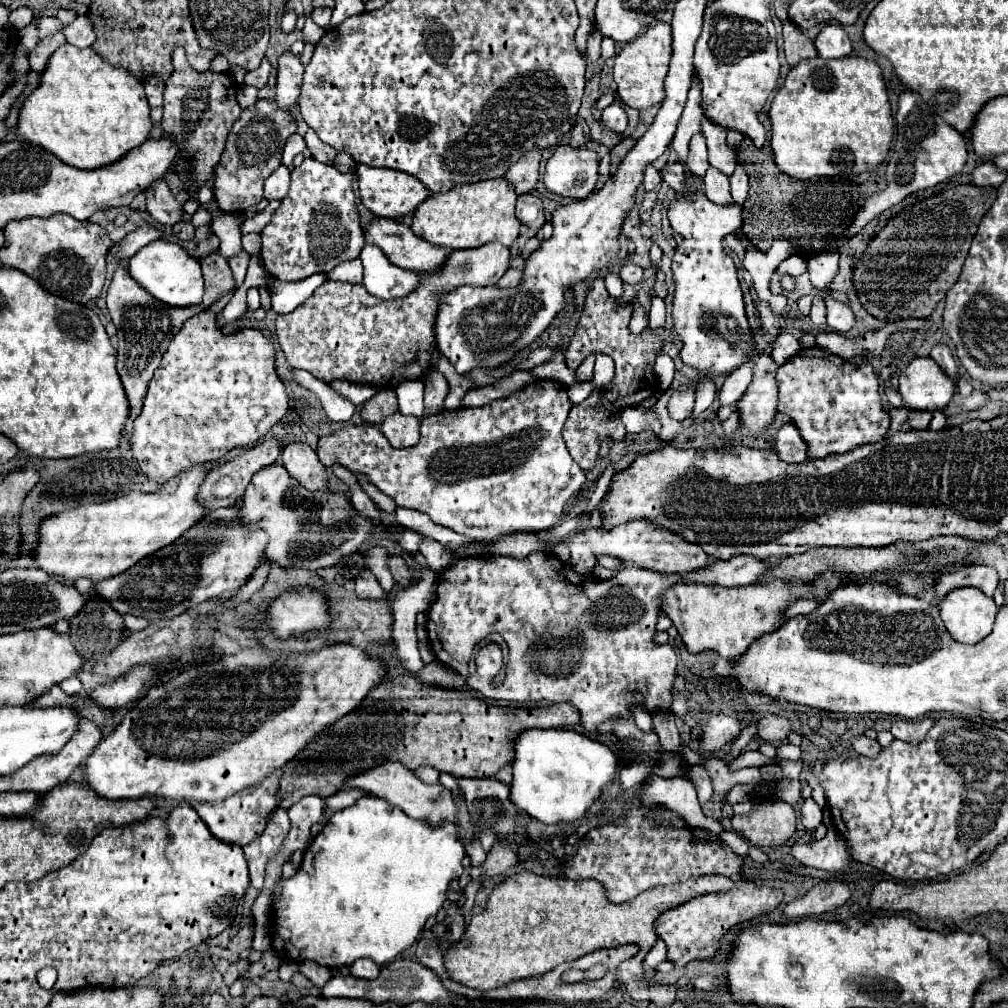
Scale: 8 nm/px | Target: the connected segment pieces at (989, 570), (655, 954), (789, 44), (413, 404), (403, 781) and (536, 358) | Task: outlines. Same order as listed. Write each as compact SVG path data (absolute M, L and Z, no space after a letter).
M963 565L955 571L949 571L949 573L943 573L941 577L937 577L933 589L935 589L939 599L943 599L949 591L959 589L959 587L977 587L987 597L991 597L997 583L999 583L999 577L997 577L997 571L993 567Z
M659 939L655 945L653 945L653 949L647 953L647 957L645 957L645 965L649 965L649 967L657 967L659 963L663 963L665 961L665 945L663 945L663 941Z
M783 21L783 49L785 49L785 59L791 67L795 67L803 59L817 57L815 43L791 21Z
M423 377L419 379L405 379L395 385L395 393L399 399L399 411L413 417L423 417Z
M383 763L367 773L361 773L357 777L351 777L347 781L347 785L351 787L359 787L363 791L367 791L369 795L381 797L385 801L389 801L391 805L399 805L403 809L403 813L407 813L413 819L419 821L427 821L433 827L439 827L443 823L453 823L459 821L457 819L457 805L453 799L453 791L445 789L441 783L423 783L411 769L407 769L403 763Z
M535 349L535 351L529 353L529 357L527 357L517 369L521 369L521 371L529 371L531 367L535 367L535 365L539 365L539 363L549 361L549 359L553 357L553 353L555 353L555 349Z

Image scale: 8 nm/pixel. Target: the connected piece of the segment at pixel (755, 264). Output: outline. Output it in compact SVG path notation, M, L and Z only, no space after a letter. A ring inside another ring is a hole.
M775 241L771 245L769 251L761 253L759 249L749 249L745 253L745 269L751 273L753 277L753 285L755 285L755 293L757 299L761 297L761 301L769 301L771 293L769 293L769 281L771 275L775 273L775 269L791 255L801 255L801 245L793 243L793 241Z

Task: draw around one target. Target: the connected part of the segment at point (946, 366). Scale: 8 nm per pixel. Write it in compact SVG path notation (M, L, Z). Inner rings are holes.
M937 343L933 349L931 349L931 357L935 359L935 363L951 377L951 379L959 379L959 373L957 373L957 365L955 365L955 359L949 351L949 347L945 343Z

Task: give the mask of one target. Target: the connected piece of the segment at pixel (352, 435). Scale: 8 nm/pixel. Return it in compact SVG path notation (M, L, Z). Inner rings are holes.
M539 379L539 381L533 381L529 385L525 385L523 389L519 389L517 393L505 397L505 399L497 399L497 401L491 401L489 405L485 407L477 407L477 409L445 409L441 413L435 413L435 415L429 415L421 421L421 439L415 447L409 447L409 449L395 449L387 443L385 435L381 433L379 427L375 425L353 425L353 427L345 427L345 429L339 429L327 437L321 437L319 443L317 443L317 455L319 455L319 461L325 465L325 467L333 467L333 465L343 465L345 469L349 469L353 475L357 477L367 477L369 483L373 483L381 493L389 495L391 499L395 499L397 505L405 507L405 509L415 509L415 511L421 511L425 515L431 517L433 523L441 525L441 527L447 527L455 533L461 533L461 535L467 535L471 537L473 541L497 541L499 537L505 537L505 535L513 535L513 533L539 533L539 531L549 531L557 525L557 521L561 519L561 515L564 513L564 506L566 502L571 498L573 494L581 491L584 487L586 477L584 471L575 463L571 455L567 453L565 449L565 441L561 437L561 429L563 429L563 423L567 419L567 413L571 409L571 401L567 399L567 391L561 383L557 381L547 381L547 379Z

